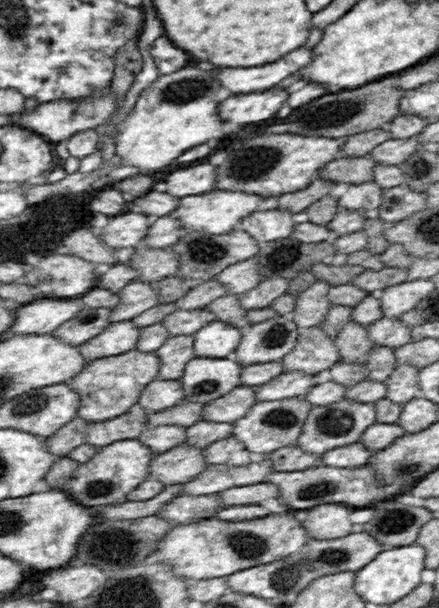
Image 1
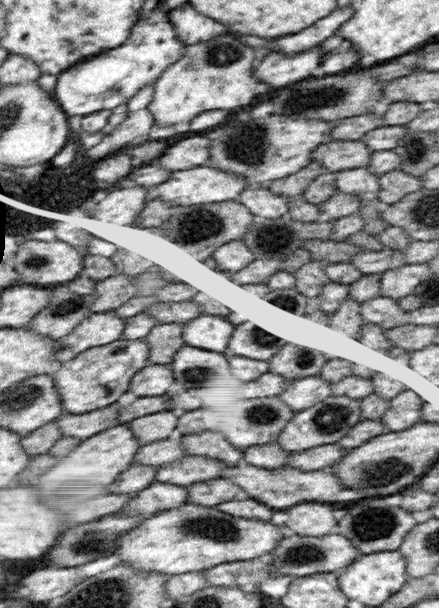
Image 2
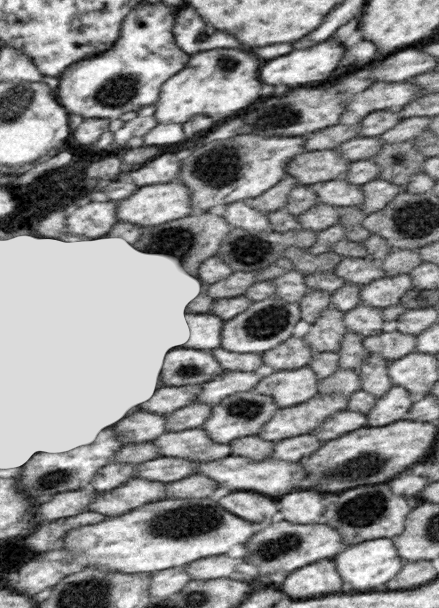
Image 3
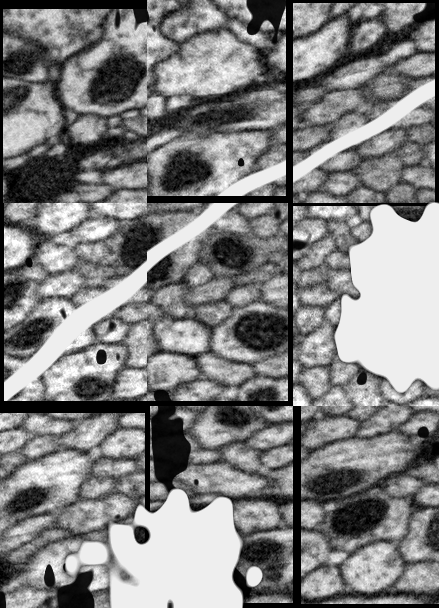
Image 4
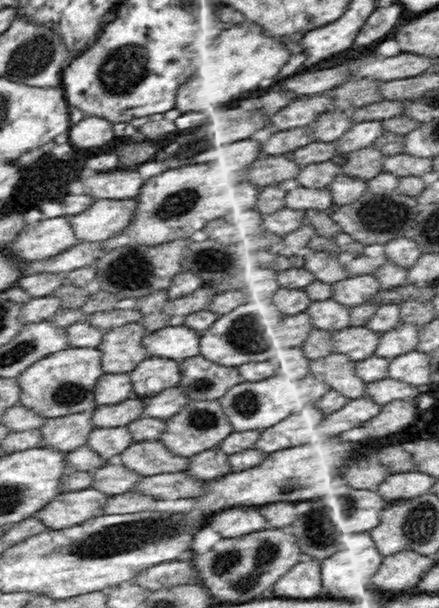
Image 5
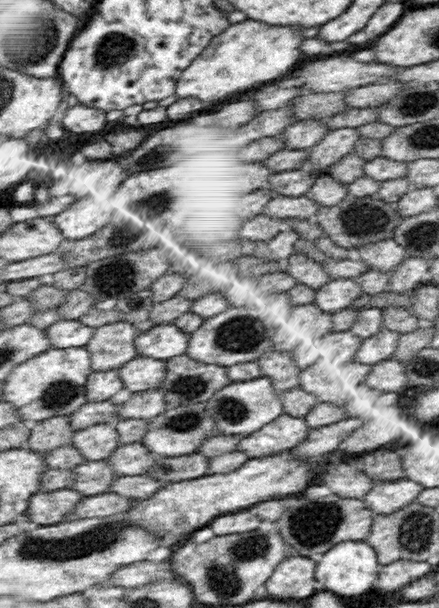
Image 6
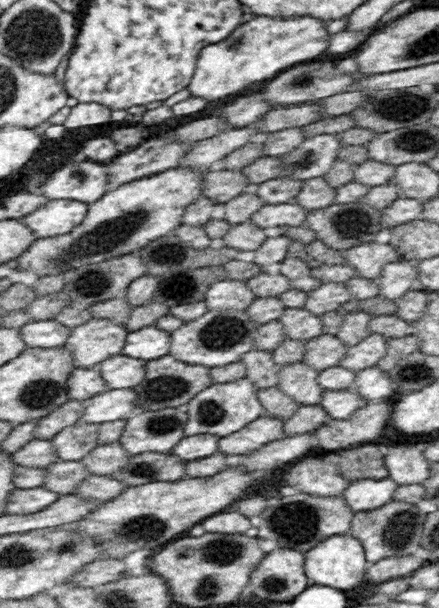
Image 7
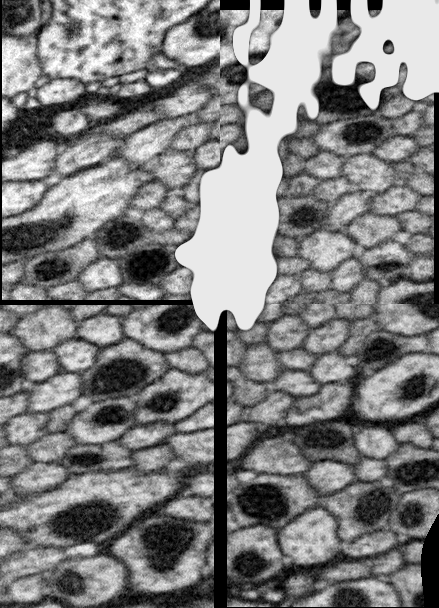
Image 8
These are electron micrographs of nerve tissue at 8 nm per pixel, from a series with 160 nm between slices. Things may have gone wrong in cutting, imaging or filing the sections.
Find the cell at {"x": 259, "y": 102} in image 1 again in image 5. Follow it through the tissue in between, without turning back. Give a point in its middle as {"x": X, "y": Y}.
{"x": 324, "y": 42}

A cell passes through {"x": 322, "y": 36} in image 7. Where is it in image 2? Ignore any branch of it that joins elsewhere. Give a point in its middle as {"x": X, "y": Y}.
{"x": 216, "y": 75}

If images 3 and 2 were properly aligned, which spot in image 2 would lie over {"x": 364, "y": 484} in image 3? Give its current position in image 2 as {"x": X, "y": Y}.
{"x": 358, "y": 497}

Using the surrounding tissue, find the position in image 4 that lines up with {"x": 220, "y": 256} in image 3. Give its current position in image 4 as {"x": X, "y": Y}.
{"x": 219, "y": 257}

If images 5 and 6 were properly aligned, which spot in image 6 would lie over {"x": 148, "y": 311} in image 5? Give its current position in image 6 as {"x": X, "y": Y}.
{"x": 151, "y": 308}

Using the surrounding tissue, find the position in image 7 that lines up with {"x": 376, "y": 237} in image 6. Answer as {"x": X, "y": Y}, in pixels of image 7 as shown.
{"x": 380, "y": 240}

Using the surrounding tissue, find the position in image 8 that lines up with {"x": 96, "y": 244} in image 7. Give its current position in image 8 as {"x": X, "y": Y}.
{"x": 71, "y": 222}

